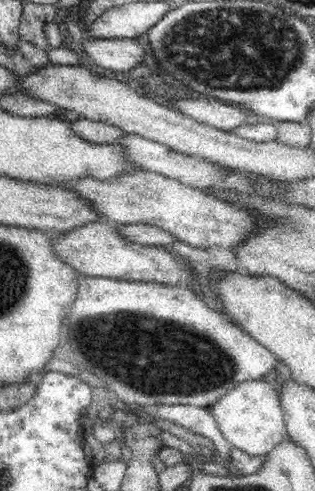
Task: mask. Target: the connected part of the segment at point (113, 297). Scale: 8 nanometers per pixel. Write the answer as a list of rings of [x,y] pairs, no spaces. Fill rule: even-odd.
[[[79,276],[79,291],[77,291],[77,299],[71,307],[68,315],[68,352],[74,357],[80,367],[87,372],[93,373],[102,379],[107,387],[111,389],[115,397],[119,397],[127,403],[127,406],[134,408],[137,406],[155,407],[156,405],[195,405],[209,409],[215,405],[223,395],[227,395],[233,387],[241,385],[247,381],[255,381],[262,379],[267,372],[279,365],[276,355],[270,352],[266,347],[257,343],[249,334],[234,326],[217,312],[211,305],[207,305],[202,297],[198,297],[193,289],[185,286],[173,285],[155,285],[154,283],[133,283],[132,281],[109,279],[103,277],[82,277]]]

